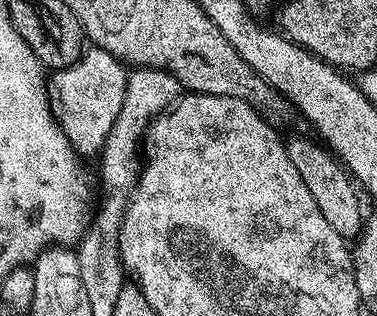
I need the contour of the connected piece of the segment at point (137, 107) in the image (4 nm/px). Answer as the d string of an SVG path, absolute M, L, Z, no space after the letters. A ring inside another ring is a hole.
M135 69L128 77L125 92L120 104L120 111L116 114L105 144L100 151L100 192L99 203L106 206L106 202L114 202L114 206L122 206L126 215L127 208L133 198L134 190L138 186L139 176L143 168L143 161L139 160L140 140L145 139L154 119L163 113L181 93L182 87L177 80L168 73L160 70Z

